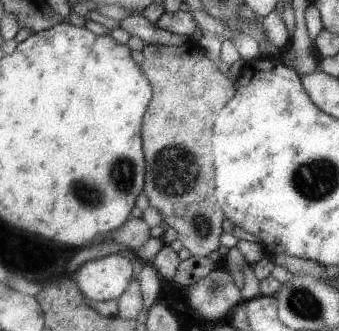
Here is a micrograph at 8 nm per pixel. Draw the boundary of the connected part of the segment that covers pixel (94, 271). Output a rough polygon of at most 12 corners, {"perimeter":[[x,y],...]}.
{"perimeter":[[131,256],[86,262],[72,277],[91,301],[119,300],[134,279]]}

